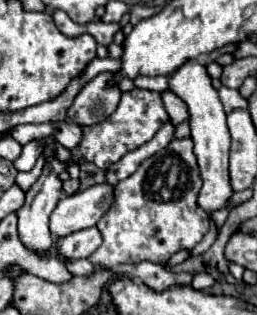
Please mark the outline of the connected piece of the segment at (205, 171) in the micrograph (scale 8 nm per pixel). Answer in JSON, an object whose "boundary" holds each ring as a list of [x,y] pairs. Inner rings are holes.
{"boundary":[[[198,60],[184,62],[176,72],[168,76],[170,90],[180,96],[190,112],[190,136],[194,140],[194,154],[200,164],[202,172],[202,192],[198,196],[198,204],[206,212],[214,212],[226,206],[228,198],[232,196],[230,178],[228,178],[228,150],[230,150],[230,134],[226,126],[226,114],[222,108],[222,102],[218,98],[218,90],[212,86],[212,78],[206,72],[206,66],[202,66]]]}

